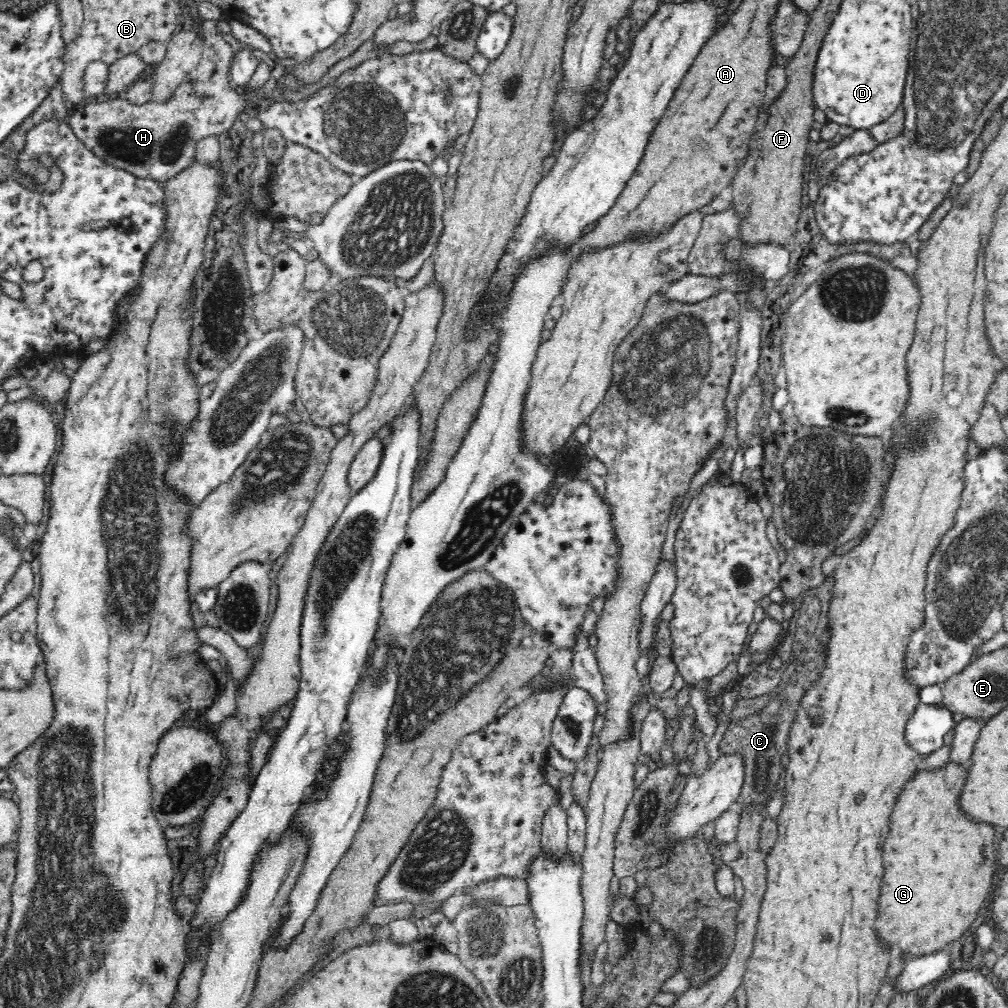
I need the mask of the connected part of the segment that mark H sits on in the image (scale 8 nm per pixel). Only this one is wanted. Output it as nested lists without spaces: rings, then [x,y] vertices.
[[[202,20],[200,22],[201,27],[203,28],[203,36],[201,36],[200,40],[202,40],[202,60],[200,60],[199,65],[196,67],[196,70],[192,70],[188,76],[186,76],[186,80],[182,82],[180,86],[173,92],[173,96],[166,101],[158,102],[158,101],[149,101],[142,105],[136,105],[134,103],[130,103],[127,99],[121,96],[114,96],[109,101],[100,102],[100,104],[90,104],[86,106],[86,108],[82,108],[82,110],[77,110],[75,113],[69,118],[67,121],[71,123],[72,130],[75,131],[75,135],[96,155],[102,162],[106,164],[115,166],[116,168],[127,170],[132,174],[140,178],[152,179],[155,181],[159,181],[161,183],[165,183],[168,179],[174,178],[179,172],[182,172],[187,167],[190,167],[192,162],[195,160],[196,153],[194,152],[194,148],[196,148],[196,144],[198,144],[198,140],[204,138],[205,136],[217,136],[226,132],[230,126],[232,126],[232,122],[243,112],[245,111],[245,107],[248,104],[248,99],[246,98],[246,92],[244,95],[238,94],[235,86],[230,81],[230,70],[231,70],[231,61],[234,58],[232,54],[232,48],[230,44],[224,40],[224,36],[222,36],[222,32],[218,30],[218,26],[216,26],[216,20]]]

